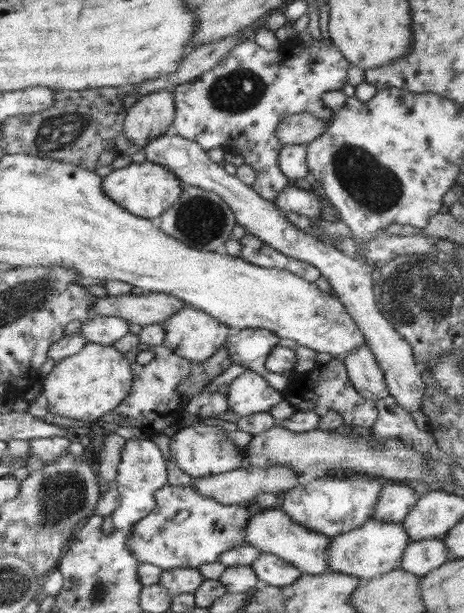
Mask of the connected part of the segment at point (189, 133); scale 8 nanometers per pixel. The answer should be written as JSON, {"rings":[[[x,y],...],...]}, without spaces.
{"rings":[[[330,37],[321,38],[320,41],[312,40],[312,43],[306,46],[296,40],[296,43],[288,43],[288,45],[284,43],[284,47],[280,46],[277,50],[264,49],[256,41],[246,40],[238,47],[234,47],[228,53],[228,57],[212,71],[174,87],[176,117],[167,133],[200,142],[207,150],[214,147],[236,149],[246,163],[255,170],[256,180],[252,186],[256,193],[267,201],[276,202],[284,189],[293,183],[280,168],[279,159],[283,143],[276,130],[286,116],[304,112],[314,113],[320,121],[330,124],[334,110],[326,107],[320,97],[326,91],[338,91],[344,85],[350,84],[348,69],[351,64]]]}

